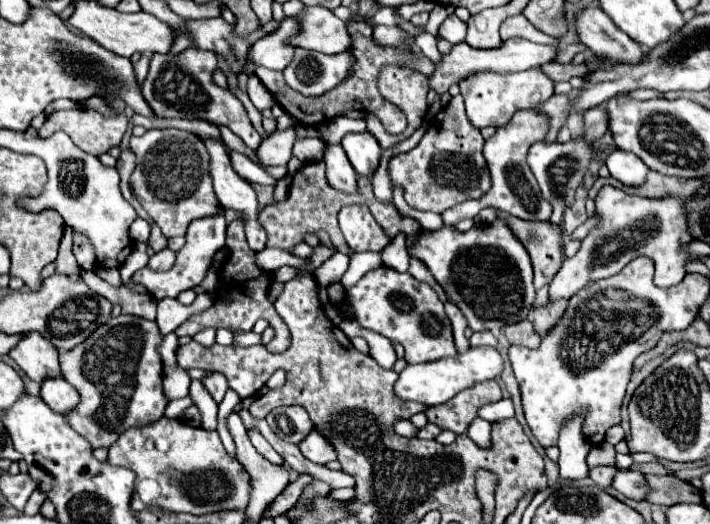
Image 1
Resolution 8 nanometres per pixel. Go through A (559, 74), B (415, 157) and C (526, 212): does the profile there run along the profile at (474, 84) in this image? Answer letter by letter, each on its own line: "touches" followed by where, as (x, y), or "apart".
A: touches (546, 76)
B: touches (467, 114)
C: touches (516, 111)

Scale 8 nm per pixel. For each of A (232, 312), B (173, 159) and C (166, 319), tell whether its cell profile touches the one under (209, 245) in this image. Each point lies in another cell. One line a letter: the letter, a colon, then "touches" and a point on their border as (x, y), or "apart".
A: touches (226, 235)
B: touches (201, 217)
C: touches (166, 297)

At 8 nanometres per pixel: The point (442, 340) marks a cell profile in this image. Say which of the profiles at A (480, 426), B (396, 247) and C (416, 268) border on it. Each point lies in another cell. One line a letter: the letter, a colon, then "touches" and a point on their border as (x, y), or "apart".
A: apart
B: touches (395, 269)
C: touches (428, 284)

